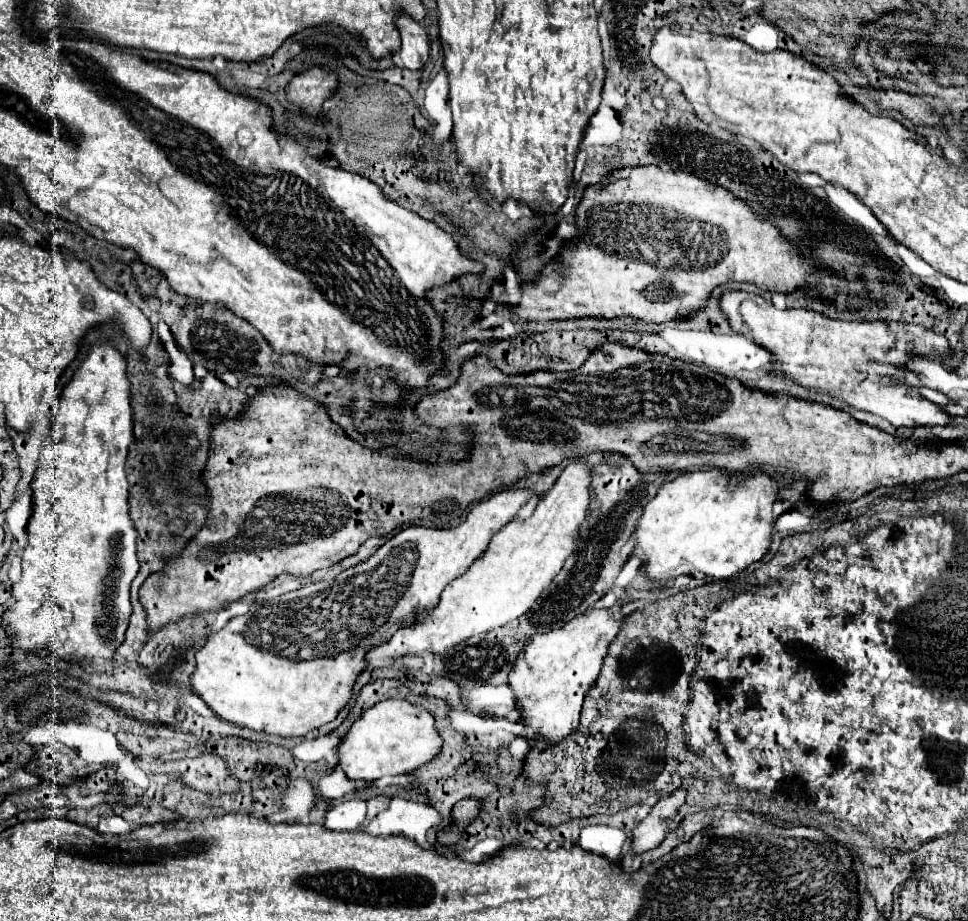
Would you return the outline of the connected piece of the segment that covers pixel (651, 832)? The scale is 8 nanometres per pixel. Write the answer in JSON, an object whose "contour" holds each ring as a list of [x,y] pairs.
{"contour":[[[683,788],[671,792],[669,796],[661,798],[653,810],[649,812],[649,816],[645,820],[641,820],[637,824],[637,828],[633,830],[633,852],[643,854],[651,848],[657,848],[665,836],[667,836],[667,828],[669,824],[675,820],[677,810],[683,806],[687,792]]]}

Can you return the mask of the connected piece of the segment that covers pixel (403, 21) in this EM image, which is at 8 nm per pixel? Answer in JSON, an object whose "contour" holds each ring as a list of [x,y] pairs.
{"contour":[[[397,16],[397,28],[401,32],[401,62],[407,70],[421,70],[429,58],[429,38],[421,24],[409,16]]]}

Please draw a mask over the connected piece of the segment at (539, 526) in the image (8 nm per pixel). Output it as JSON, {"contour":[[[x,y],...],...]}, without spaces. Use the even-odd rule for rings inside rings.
{"contour":[[[571,462],[557,478],[549,494],[539,500],[529,520],[515,518],[507,526],[503,526],[493,536],[483,558],[479,558],[463,576],[447,584],[441,594],[439,606],[435,610],[419,614],[415,626],[397,630],[391,640],[373,648],[367,654],[367,662],[389,656],[421,654],[423,650],[443,654],[447,648],[457,646],[471,636],[479,636],[487,630],[505,626],[525,614],[541,596],[541,592],[551,584],[551,578],[559,574],[563,562],[575,548],[579,526],[587,518],[589,482],[589,468],[581,462]]]}

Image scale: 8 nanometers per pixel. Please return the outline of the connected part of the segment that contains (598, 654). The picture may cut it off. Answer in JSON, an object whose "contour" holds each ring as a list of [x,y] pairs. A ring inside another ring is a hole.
{"contour":[[[615,604],[613,608],[593,608],[591,612],[579,614],[557,630],[535,634],[517,656],[515,668],[509,674],[509,684],[521,706],[521,722],[535,730],[535,736],[529,740],[531,744],[537,736],[555,744],[577,730],[583,700],[595,686],[609,644],[625,622],[625,616],[613,618],[617,612],[621,612],[621,604]]]}

